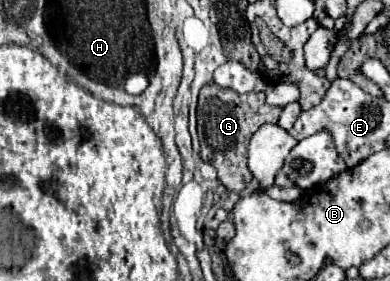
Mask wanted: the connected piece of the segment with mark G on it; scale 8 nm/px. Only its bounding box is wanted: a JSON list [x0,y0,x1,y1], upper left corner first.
[198,84,282,192]

